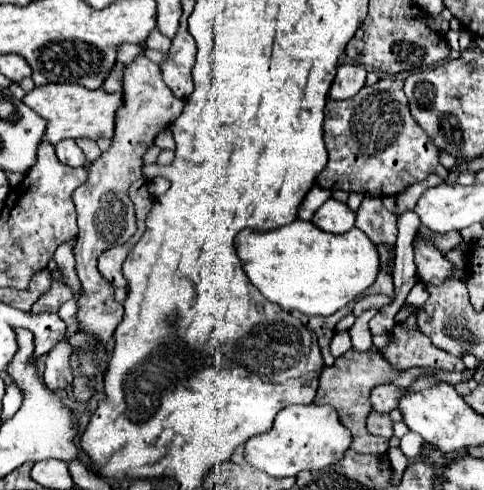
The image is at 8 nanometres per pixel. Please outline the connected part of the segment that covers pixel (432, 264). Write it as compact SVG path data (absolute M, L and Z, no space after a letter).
M418 236L414 240L414 262L420 280L428 284L442 284L446 278L454 276L454 264L446 260L432 244L422 242Z

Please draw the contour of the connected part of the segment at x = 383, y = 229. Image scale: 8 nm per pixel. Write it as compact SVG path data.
M366 196L356 212L356 226L370 236L374 244L382 244L394 248L394 240L398 236L396 216L388 212L380 198Z

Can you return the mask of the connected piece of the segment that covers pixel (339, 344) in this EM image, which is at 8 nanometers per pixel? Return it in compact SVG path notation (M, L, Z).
M348 331L336 332L330 343L330 351L336 359L347 352L352 347L350 334Z

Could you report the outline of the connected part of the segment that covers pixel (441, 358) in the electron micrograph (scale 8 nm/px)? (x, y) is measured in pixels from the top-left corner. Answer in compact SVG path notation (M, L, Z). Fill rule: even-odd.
M394 328L392 342L384 348L386 360L394 368L412 368L412 366L432 366L440 370L464 370L464 364L458 356L450 356L440 348L434 348L428 336L406 334L402 328Z

